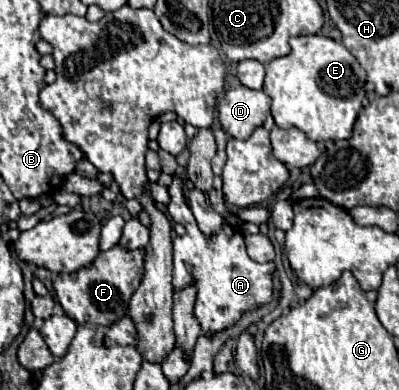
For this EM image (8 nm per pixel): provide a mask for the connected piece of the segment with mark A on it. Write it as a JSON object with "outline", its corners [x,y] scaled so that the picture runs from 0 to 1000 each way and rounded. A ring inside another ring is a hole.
{"outline":[[[436,451],[426,492],[426,523],[421,549],[436,569],[456,574],[466,585],[466,605],[436,615],[436,713],[431,733],[436,744],[471,738],[476,728],[491,733],[491,774],[486,774],[486,810],[501,826],[506,856],[531,867],[546,851],[581,841],[612,800],[632,800],[672,774],[682,774],[682,703],[687,703],[687,672],[647,677],[617,651],[612,610],[596,585],[581,585],[561,574],[546,600],[516,605],[501,595],[471,523],[456,492],[456,467],[446,451]]]}

